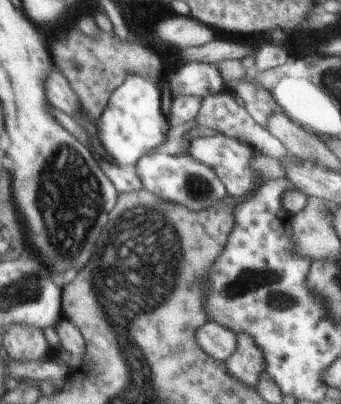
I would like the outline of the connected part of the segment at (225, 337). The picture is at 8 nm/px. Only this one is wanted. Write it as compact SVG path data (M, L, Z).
M209 320L196 333L198 344L211 356L219 361L226 361L237 351L236 333L227 326Z

